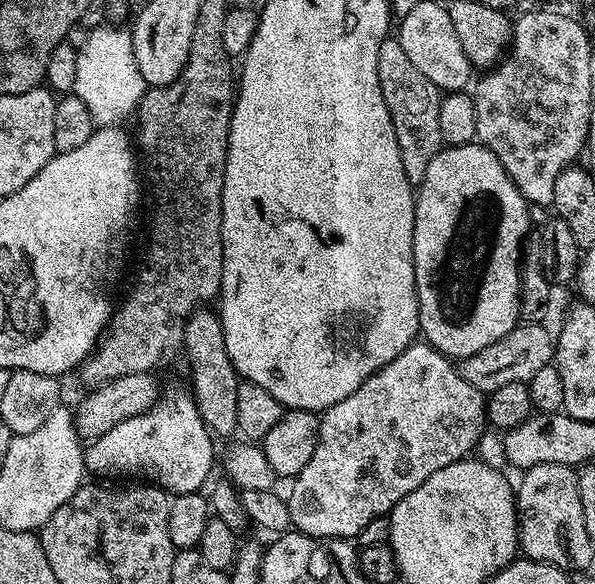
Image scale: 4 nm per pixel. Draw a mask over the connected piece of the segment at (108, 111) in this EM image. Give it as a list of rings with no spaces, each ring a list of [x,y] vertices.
[[[113,25],[117,27],[97,27],[85,39],[85,44],[77,47],[77,60],[79,65],[75,69],[75,85],[72,94],[78,95],[87,105],[94,124],[117,125],[134,114],[141,99],[145,96],[147,84],[143,81],[143,73],[139,73],[139,65],[135,61],[133,48],[133,33],[128,26]]]

